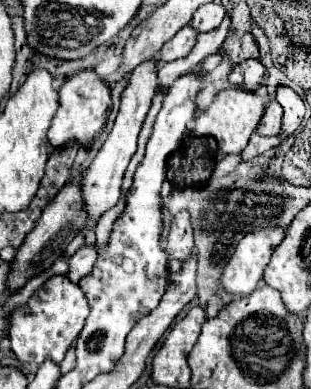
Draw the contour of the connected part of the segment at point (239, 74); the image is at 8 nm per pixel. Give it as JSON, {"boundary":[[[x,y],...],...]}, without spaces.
{"boundary":[[[246,59],[244,63],[236,65],[230,73],[230,83],[238,89],[244,91],[258,91],[262,87],[262,77],[264,77],[266,69],[260,61],[256,59]]]}

